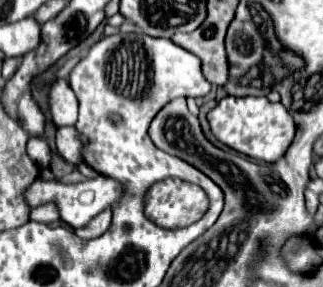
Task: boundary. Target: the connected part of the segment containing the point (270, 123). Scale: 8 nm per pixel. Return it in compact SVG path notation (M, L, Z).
M225 96L207 114L207 118L211 124L211 132L215 134L215 138L219 142L227 144L229 148L233 148L245 156L251 156L251 158L263 160L263 162L279 160L285 154L285 150L289 148L293 134L295 134L295 122L289 116L289 112L283 108L283 104L281 102L273 104L265 96L259 96L259 98Z

